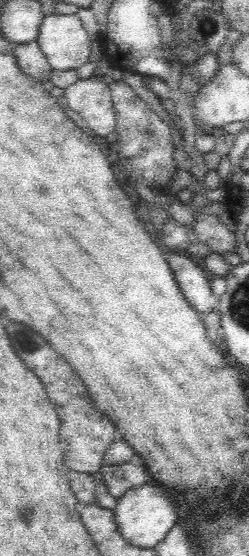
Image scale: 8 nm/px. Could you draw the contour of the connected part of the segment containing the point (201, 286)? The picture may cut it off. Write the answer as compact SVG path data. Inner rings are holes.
M168 252L166 259L174 272L180 291L188 300L188 305L203 316L216 309L218 300L212 294L211 282L206 279L201 263L190 260L189 256Z

